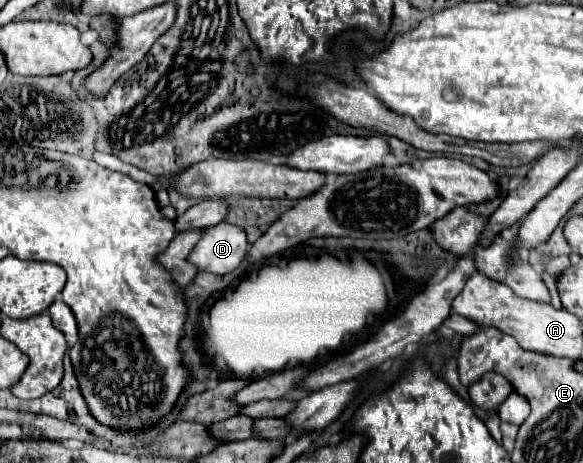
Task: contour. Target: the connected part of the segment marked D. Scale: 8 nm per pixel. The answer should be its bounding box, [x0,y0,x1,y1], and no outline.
[189,222,247,274]

